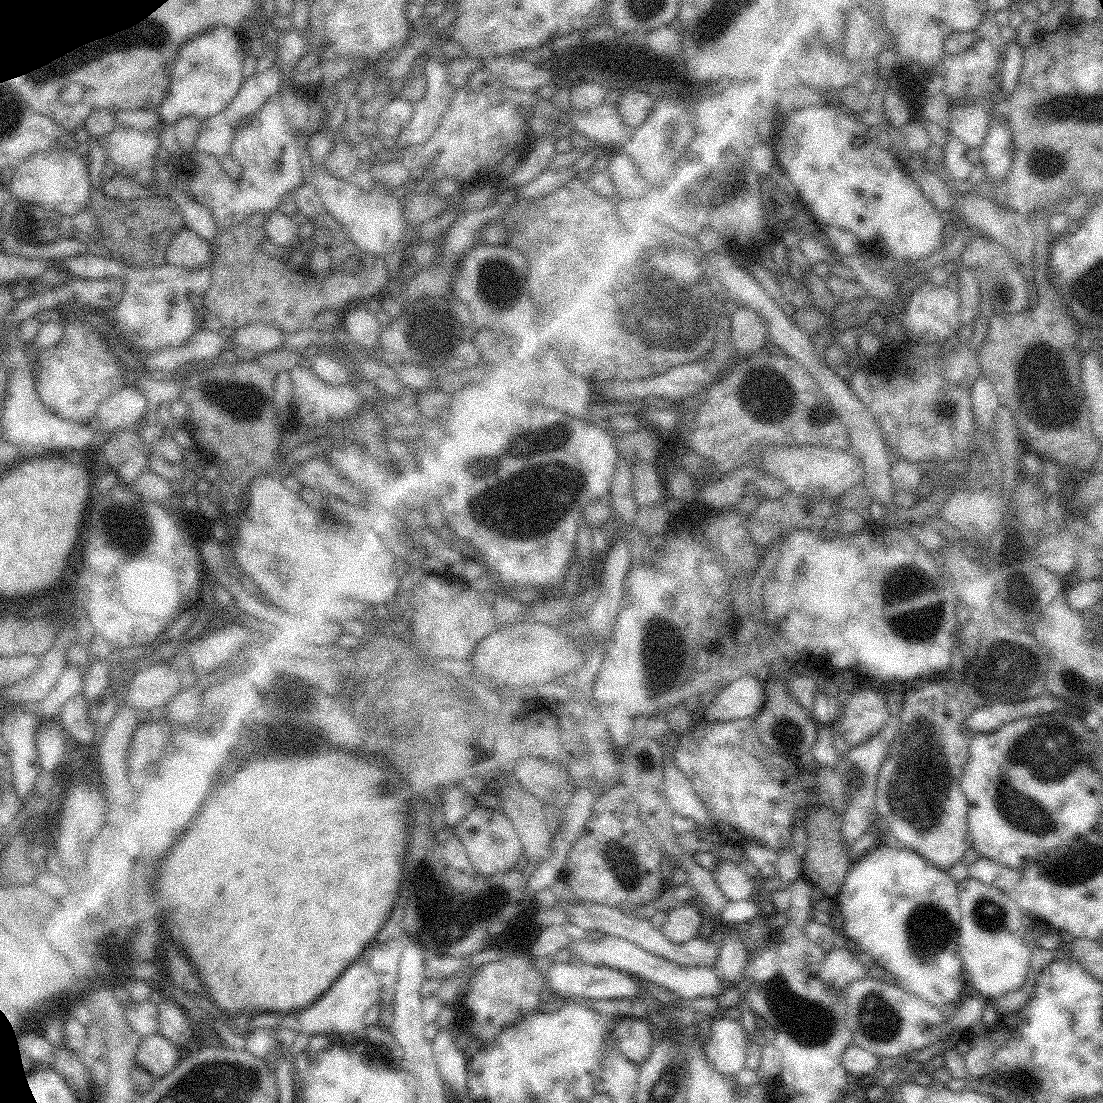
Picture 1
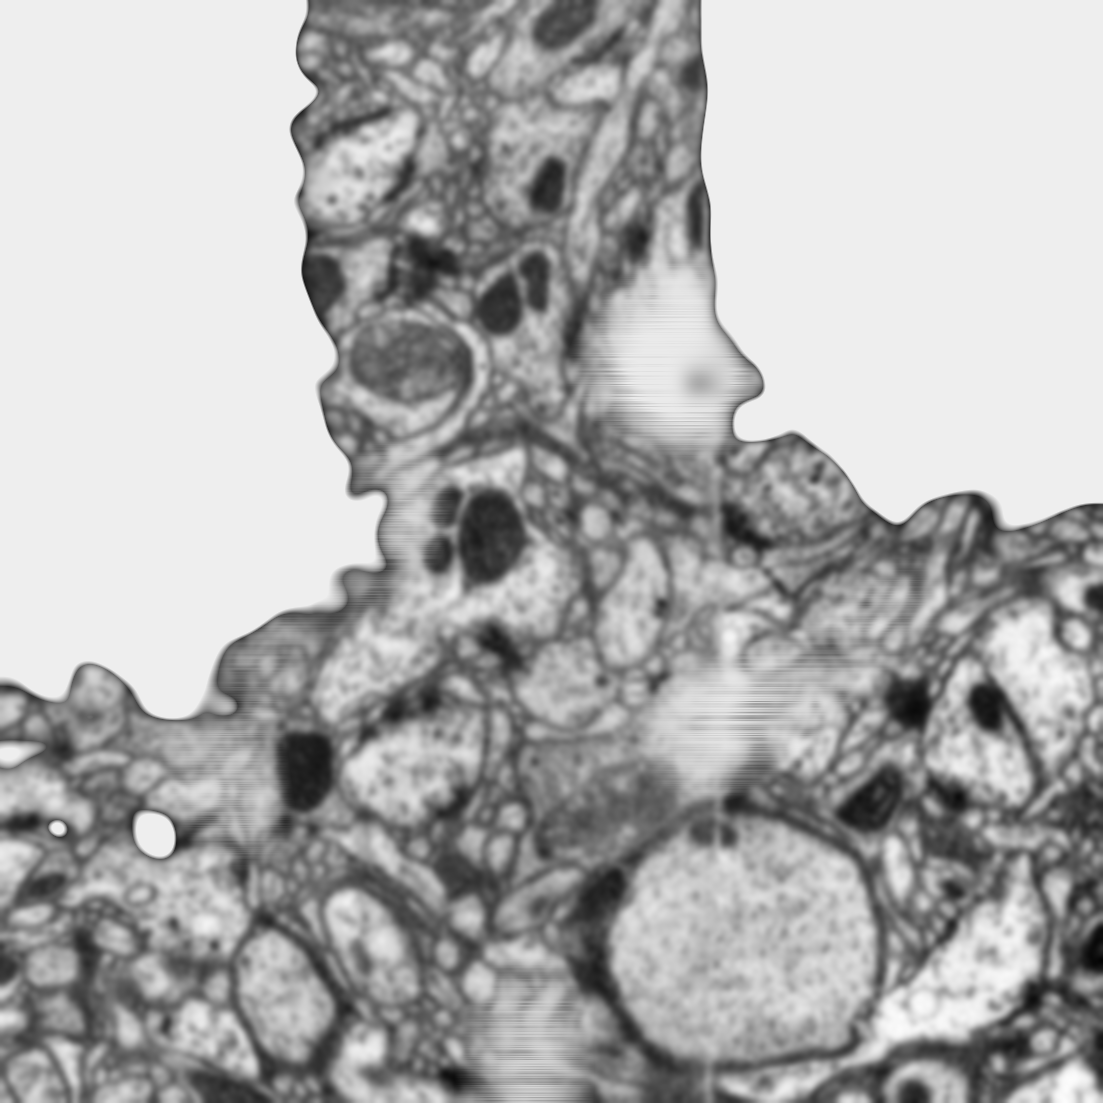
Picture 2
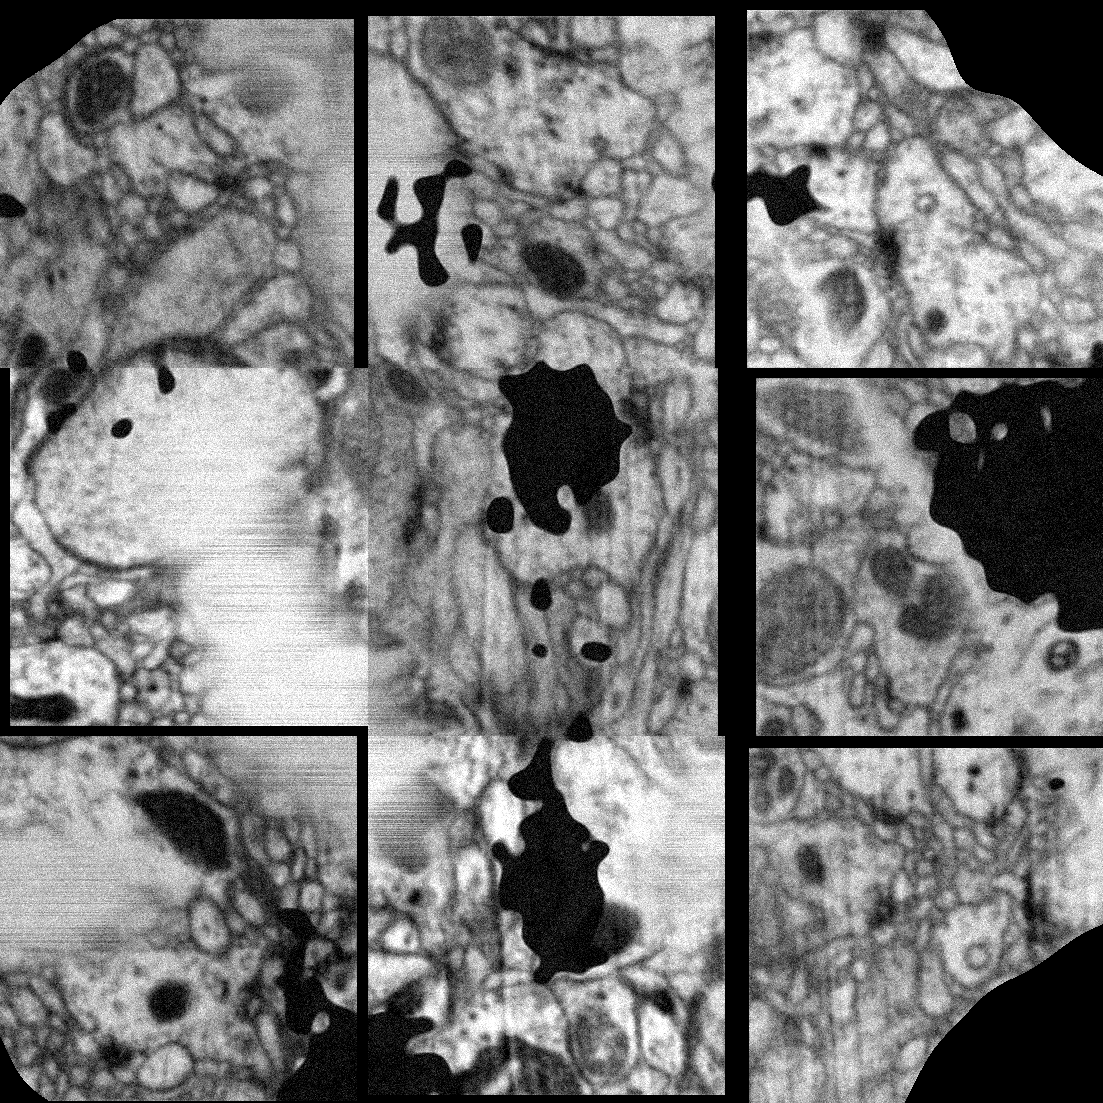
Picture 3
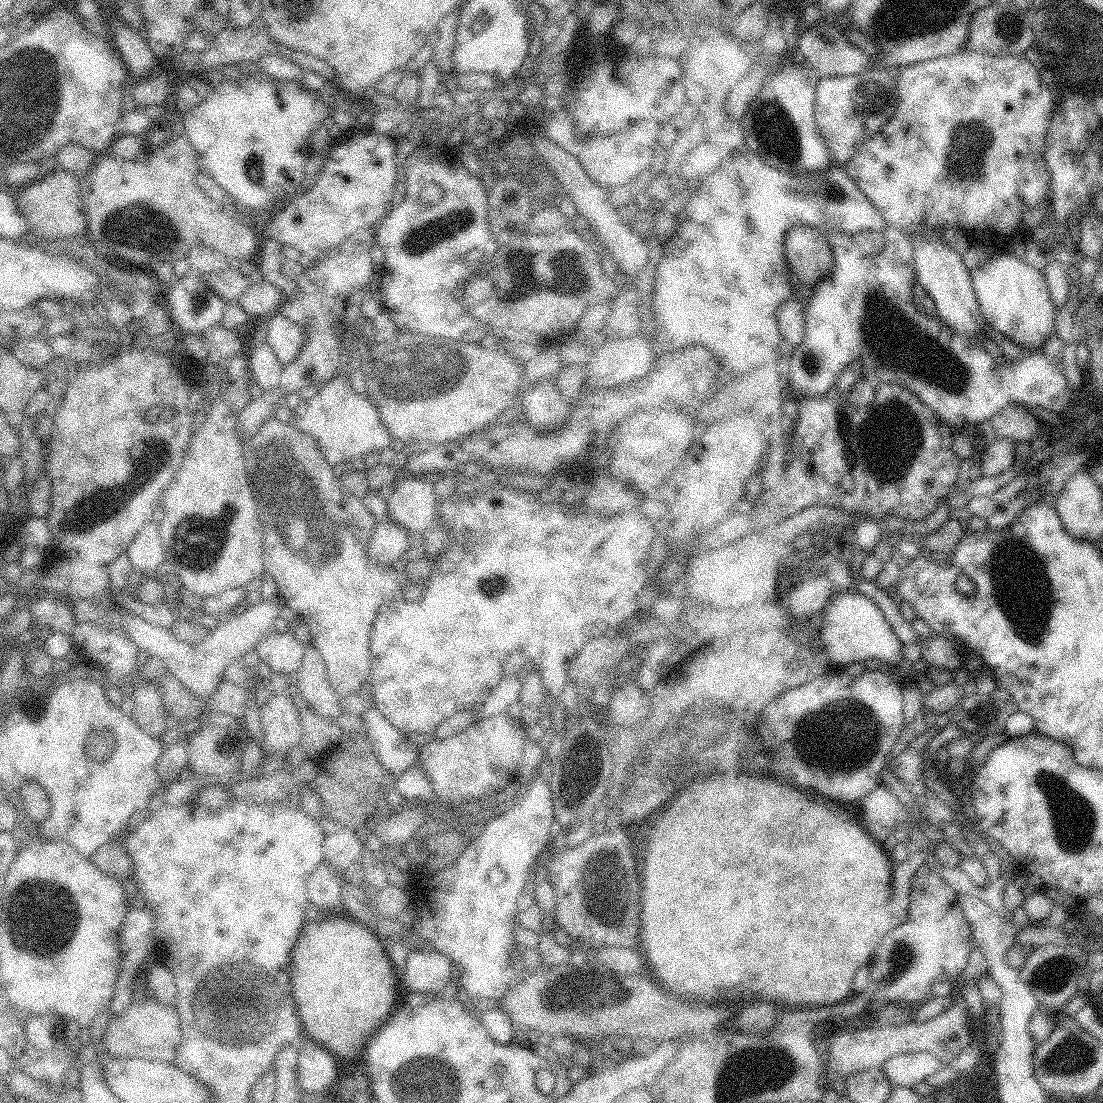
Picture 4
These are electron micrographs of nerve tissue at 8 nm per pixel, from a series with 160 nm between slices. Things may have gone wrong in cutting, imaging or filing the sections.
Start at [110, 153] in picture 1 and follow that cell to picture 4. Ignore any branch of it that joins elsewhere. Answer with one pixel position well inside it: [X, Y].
[42, 737]

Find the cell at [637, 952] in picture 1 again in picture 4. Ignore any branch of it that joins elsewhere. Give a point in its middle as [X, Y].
[1082, 507]

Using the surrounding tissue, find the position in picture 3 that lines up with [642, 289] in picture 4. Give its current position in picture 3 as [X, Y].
[656, 774]

